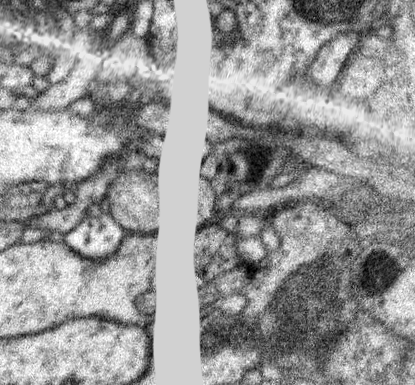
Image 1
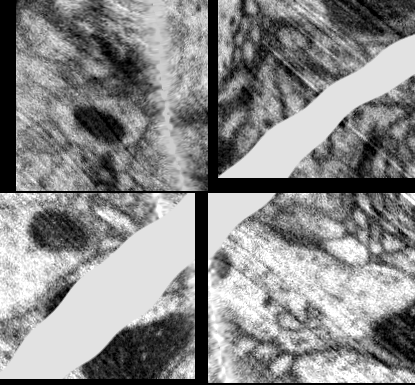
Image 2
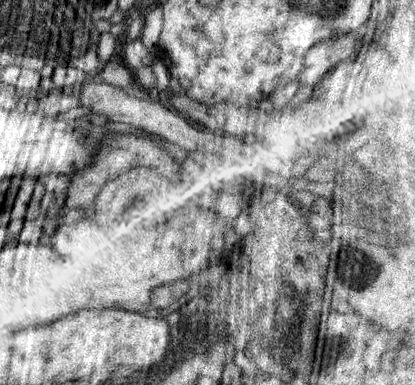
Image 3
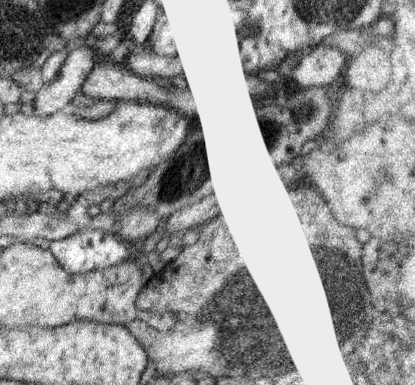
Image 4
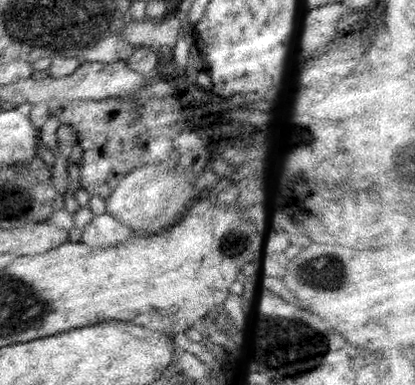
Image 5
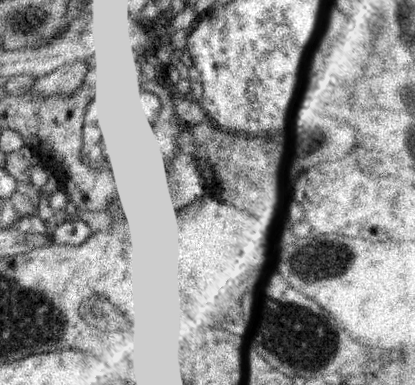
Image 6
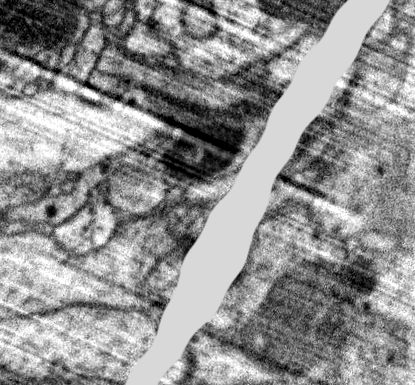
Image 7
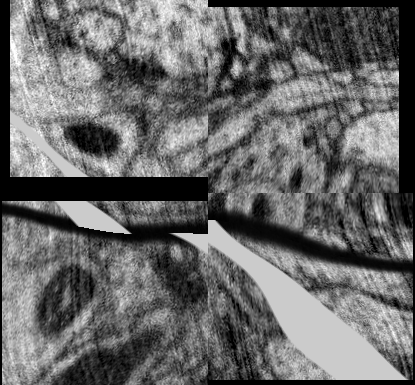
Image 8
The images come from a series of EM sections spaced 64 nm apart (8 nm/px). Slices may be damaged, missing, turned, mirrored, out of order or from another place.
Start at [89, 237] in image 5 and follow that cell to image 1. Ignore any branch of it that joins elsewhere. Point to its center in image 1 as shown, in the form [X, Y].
[100, 238]

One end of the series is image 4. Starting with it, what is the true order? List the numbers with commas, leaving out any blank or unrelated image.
4, 7, 1, 3, 8, 5, 2, 6

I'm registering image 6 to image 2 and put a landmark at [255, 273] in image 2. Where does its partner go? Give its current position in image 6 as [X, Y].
[204, 264]

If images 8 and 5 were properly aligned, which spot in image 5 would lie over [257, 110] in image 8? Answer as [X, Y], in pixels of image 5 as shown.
[176, 104]

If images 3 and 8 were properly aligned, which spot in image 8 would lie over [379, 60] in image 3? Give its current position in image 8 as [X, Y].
[42, 54]

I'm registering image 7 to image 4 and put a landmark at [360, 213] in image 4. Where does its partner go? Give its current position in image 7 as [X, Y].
[348, 226]

